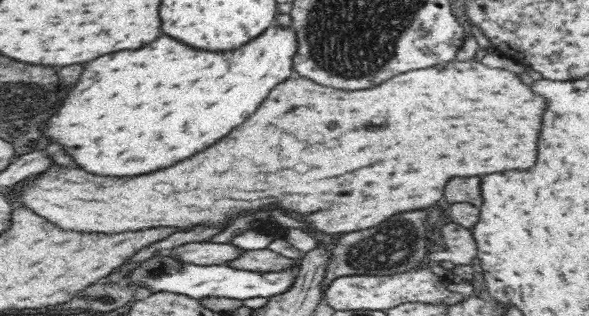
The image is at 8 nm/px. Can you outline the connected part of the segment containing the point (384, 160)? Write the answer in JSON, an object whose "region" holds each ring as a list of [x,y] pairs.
{"region":[[[453,60],[413,70],[371,90],[353,92],[317,86],[315,82],[309,82],[309,78],[294,75],[277,86],[257,112],[233,130],[233,136],[221,138],[217,144],[165,170],[117,178],[53,166],[35,180],[25,182],[17,198],[35,214],[63,230],[111,234],[153,226],[191,230],[195,224],[223,224],[235,218],[241,210],[259,210],[269,204],[289,212],[311,214],[329,208],[331,202],[337,202],[343,194],[371,196],[381,188],[415,190],[415,196],[403,202],[405,206],[397,206],[393,214],[431,209],[442,201],[437,198],[441,198],[443,186],[451,178],[531,168],[537,160],[537,140],[545,106],[545,98],[531,92],[515,73],[489,68],[474,60]]]}

